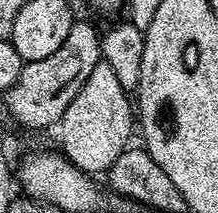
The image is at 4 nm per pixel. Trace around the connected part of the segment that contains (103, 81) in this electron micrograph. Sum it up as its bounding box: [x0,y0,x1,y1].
[57,60,133,176]

